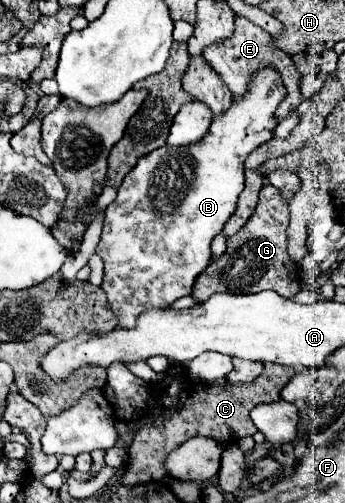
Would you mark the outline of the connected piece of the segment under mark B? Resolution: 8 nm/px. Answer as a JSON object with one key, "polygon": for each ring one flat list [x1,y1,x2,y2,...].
{"polygon":[[275,68,255,72,241,98,233,98,231,108,213,116,209,132,195,144,169,146,143,156,139,164,123,178,115,200,105,210,105,224,95,254,105,262,101,288,107,294,109,306,119,318,121,328,133,328,137,316,147,308,167,308,177,298,189,296,197,276,207,268,211,258,211,240,221,234,225,222,237,208,237,198,243,192,243,162,263,142,273,138,277,126,275,110,285,98,285,86]]}

